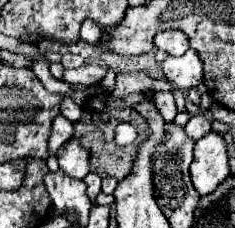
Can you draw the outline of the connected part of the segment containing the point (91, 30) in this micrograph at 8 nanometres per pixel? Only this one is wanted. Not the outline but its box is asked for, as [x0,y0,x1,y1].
[80,20,102,44]

